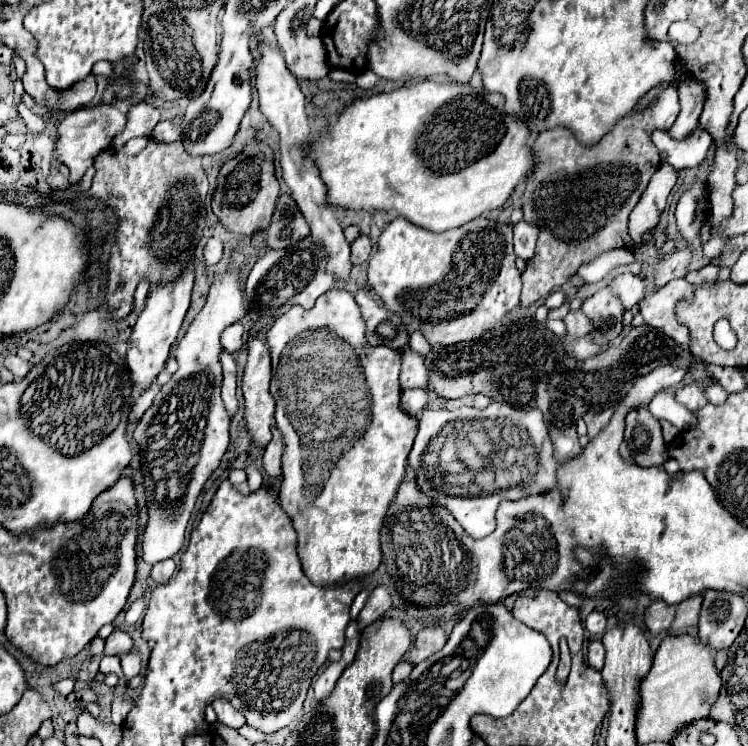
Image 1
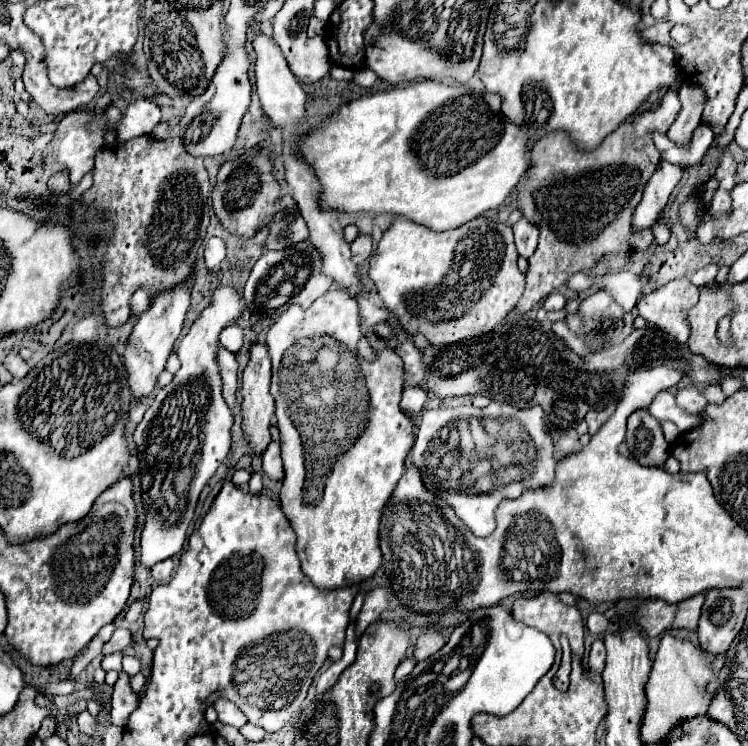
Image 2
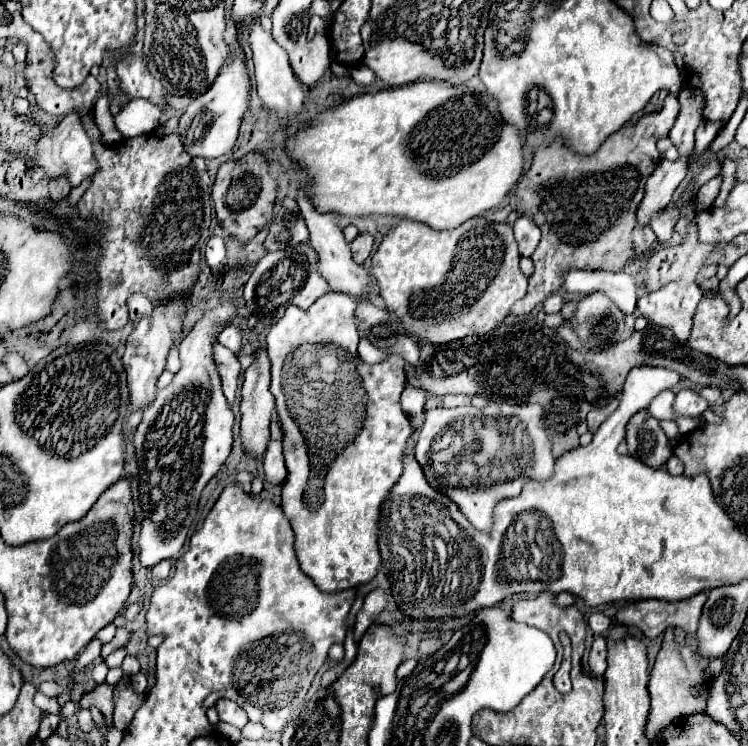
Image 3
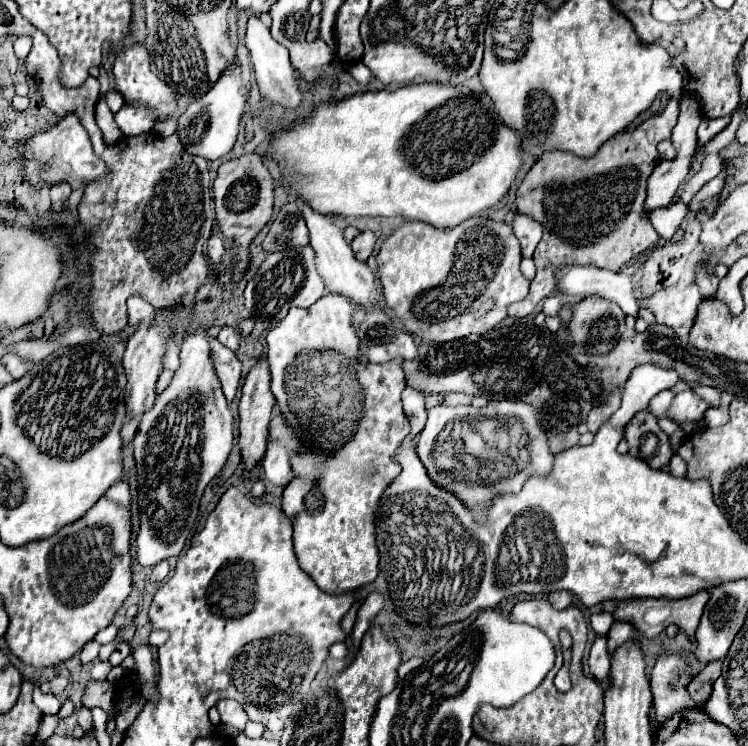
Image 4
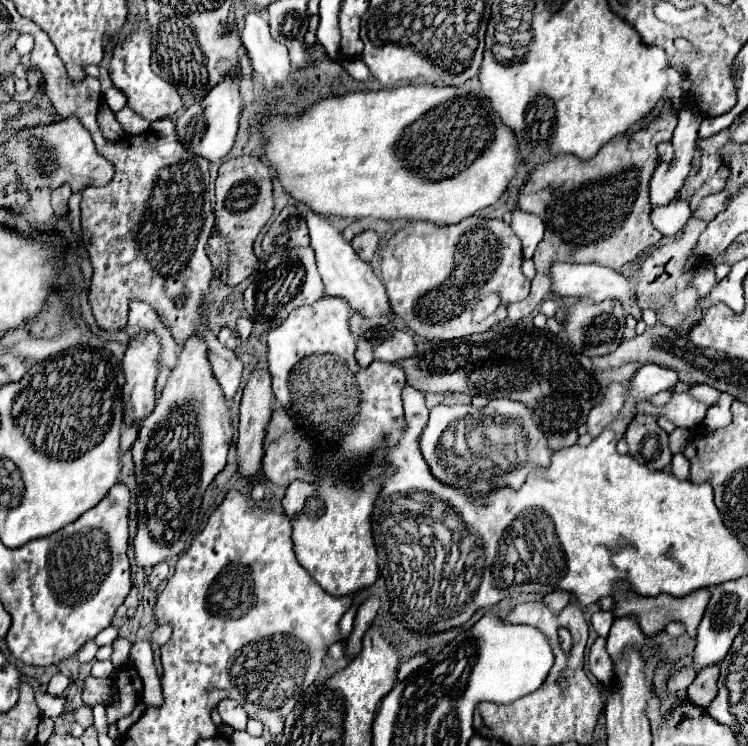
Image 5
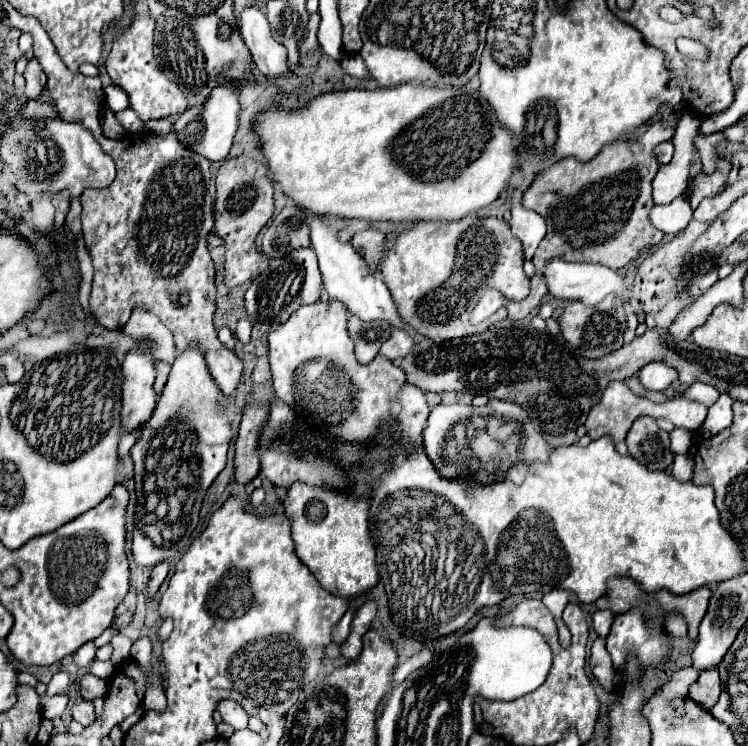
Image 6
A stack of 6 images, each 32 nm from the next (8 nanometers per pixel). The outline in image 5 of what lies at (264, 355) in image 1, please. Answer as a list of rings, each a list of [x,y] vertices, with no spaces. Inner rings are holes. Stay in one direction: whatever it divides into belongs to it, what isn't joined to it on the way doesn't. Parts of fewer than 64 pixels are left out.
[[[268,370],[252,372],[244,394],[240,402],[240,426],[238,426],[238,470],[242,476],[252,476],[260,470],[260,462],[264,456],[264,436],[266,436],[266,426],[272,416],[272,406],[274,406],[274,394],[270,390],[270,374]]]

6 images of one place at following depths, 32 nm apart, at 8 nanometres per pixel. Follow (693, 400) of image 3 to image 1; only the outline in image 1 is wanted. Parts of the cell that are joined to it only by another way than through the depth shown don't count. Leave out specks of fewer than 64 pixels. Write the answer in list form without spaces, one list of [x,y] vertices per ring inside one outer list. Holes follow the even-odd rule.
[[[696,382],[678,388],[678,390],[676,390],[676,400],[678,400],[680,404],[684,404],[684,406],[686,406],[688,410],[692,410],[692,412],[696,412],[696,410],[700,410],[700,408],[704,408],[704,406],[708,404],[708,398],[706,398],[704,390],[702,390]]]

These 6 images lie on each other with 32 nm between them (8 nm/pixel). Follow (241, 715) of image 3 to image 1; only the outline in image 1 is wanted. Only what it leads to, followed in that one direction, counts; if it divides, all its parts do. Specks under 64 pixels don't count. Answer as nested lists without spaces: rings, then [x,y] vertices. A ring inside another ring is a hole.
[[[218,698],[212,702],[212,708],[218,716],[218,722],[220,724],[226,724],[226,726],[232,726],[232,728],[240,728],[246,724],[246,718],[242,716],[240,710],[236,710],[228,700],[224,698]]]

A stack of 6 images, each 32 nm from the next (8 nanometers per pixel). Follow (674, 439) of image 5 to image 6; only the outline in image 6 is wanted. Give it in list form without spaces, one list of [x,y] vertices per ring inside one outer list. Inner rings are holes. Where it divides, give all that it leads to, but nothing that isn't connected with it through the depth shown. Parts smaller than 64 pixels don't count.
[[[674,429],[669,434],[670,448],[674,454],[686,454],[688,446],[692,444],[692,434],[683,429]]]

